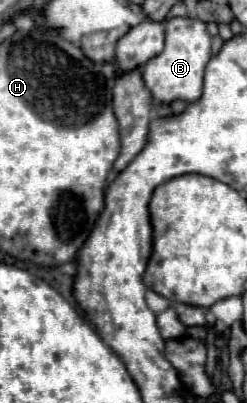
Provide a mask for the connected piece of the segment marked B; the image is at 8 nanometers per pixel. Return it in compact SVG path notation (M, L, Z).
M173 17L165 21L165 49L141 67L143 81L155 105L171 105L173 101L195 103L203 91L203 71L211 59L211 35L199 19Z

